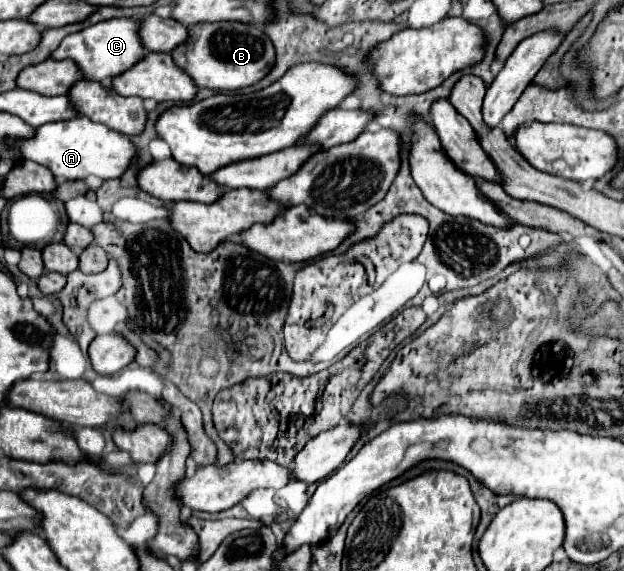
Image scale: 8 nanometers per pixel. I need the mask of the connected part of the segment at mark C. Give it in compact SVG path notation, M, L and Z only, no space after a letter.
M108 19L96 25L90 25L78 33L72 33L62 39L62 43L52 51L52 59L72 59L80 73L92 81L104 81L108 77L116 77L130 69L144 57L146 49L140 45L136 19Z

